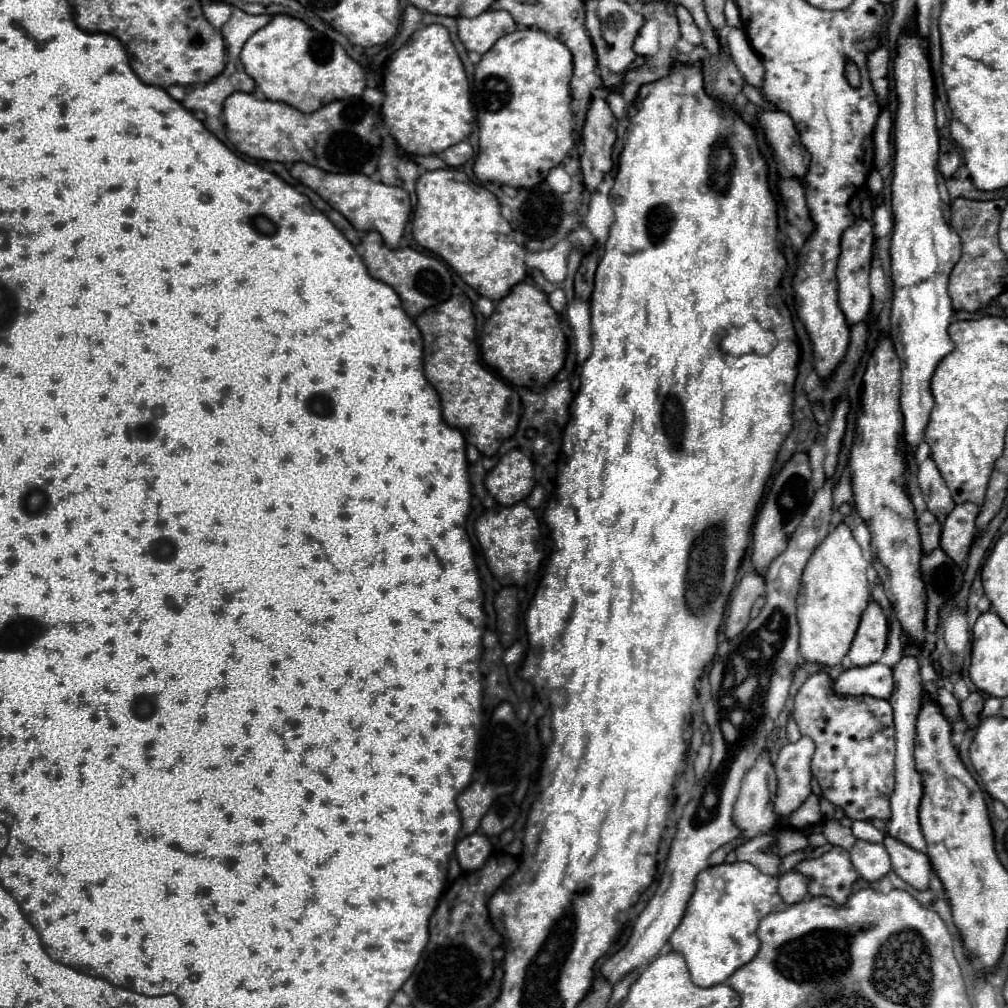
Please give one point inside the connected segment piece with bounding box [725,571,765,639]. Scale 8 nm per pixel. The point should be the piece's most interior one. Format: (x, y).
(749, 588)

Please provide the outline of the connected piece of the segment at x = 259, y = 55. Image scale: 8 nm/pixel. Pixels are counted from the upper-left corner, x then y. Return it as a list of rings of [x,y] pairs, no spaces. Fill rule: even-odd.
[[[275,15],[261,31],[253,33],[247,39],[239,57],[245,71],[255,79],[267,99],[289,103],[303,113],[313,113],[321,109],[321,105],[331,103],[335,99],[359,97],[365,91],[365,69],[357,61],[353,61],[337,41],[307,27],[305,21],[291,15]]]

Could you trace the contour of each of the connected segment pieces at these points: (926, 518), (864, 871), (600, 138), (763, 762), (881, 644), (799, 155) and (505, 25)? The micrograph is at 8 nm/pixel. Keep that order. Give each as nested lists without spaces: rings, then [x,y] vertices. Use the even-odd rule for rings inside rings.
[[[925,509],[917,517],[917,527],[919,527],[919,535],[921,535],[923,553],[929,553],[929,551],[937,549],[939,543],[941,543],[941,523],[937,521],[937,517],[931,511]]]
[[[857,841],[851,849],[851,863],[857,869],[857,873],[869,883],[879,881],[891,871],[891,859],[883,843]]]
[[[593,99],[583,127],[583,153],[581,153],[581,173],[583,183],[589,193],[595,193],[597,185],[603,181],[605,173],[613,167],[613,143],[615,117],[605,99]]]
[[[763,751],[757,759],[757,763],[753,765],[753,769],[747,771],[745,779],[741,781],[741,793],[737,797],[735,803],[735,811],[733,811],[733,823],[737,825],[737,829],[741,831],[741,837],[745,839],[753,839],[757,835],[767,833],[769,829],[775,827],[777,823],[777,815],[773,811],[773,799],[777,793],[777,777],[775,777],[775,769],[773,763],[769,761],[767,753]]]
[[[869,603],[861,615],[859,629],[849,649],[849,659],[855,667],[877,663],[887,645],[887,617],[877,607],[877,603]]]
[[[763,111],[759,113],[759,123],[765,129],[769,150],[778,163],[779,175],[803,181],[811,163],[811,155],[801,145],[789,115],[783,111]]]
[[[485,11],[477,17],[459,17],[459,39],[467,51],[485,53],[493,47],[493,43],[517,29],[511,13],[507,11]]]

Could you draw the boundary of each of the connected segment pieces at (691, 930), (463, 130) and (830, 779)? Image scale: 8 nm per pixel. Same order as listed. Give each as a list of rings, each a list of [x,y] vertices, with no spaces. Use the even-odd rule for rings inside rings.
[[[735,861],[707,867],[695,879],[695,891],[683,919],[669,939],[671,949],[685,955],[691,979],[699,987],[725,983],[737,967],[749,963],[757,953],[759,921],[767,913],[783,911],[785,907],[787,905],[777,891],[777,877],[761,873],[751,863]]]
[[[425,25],[417,29],[409,41],[397,49],[385,67],[383,77],[383,117],[397,145],[409,155],[437,155],[447,147],[461,143],[469,137],[475,125],[475,111],[469,99],[469,81],[463,69],[463,63],[451,43],[449,31],[443,25]]]
[[[813,673],[799,689],[795,697],[793,717],[801,729],[801,735],[807,735],[815,741],[817,749],[811,759],[811,773],[817,777],[821,791],[827,801],[835,807],[843,807],[845,815],[851,821],[857,819],[889,819],[889,795],[893,793],[895,783],[895,727],[893,727],[893,709],[889,701],[877,697],[839,697],[833,691],[833,679],[829,673]]]

